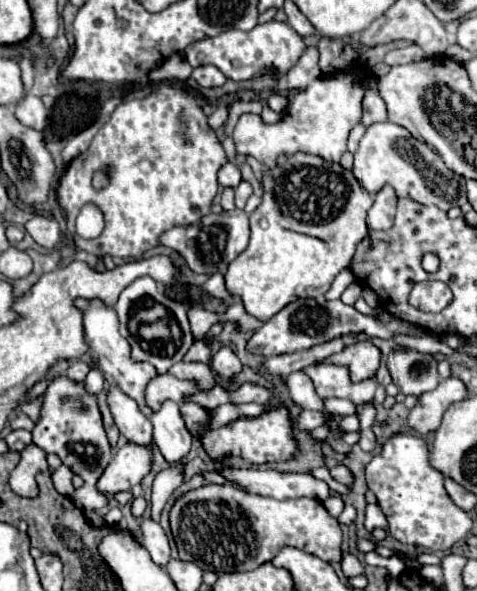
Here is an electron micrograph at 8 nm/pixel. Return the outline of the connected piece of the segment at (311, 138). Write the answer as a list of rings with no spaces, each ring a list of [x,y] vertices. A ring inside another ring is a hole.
[[[315,46],[305,48],[303,56],[297,60],[295,68],[287,72],[289,90],[297,90],[293,104],[275,124],[267,124],[257,114],[243,114],[235,126],[233,140],[237,152],[243,156],[253,156],[267,168],[275,166],[277,156],[293,154],[297,150],[307,154],[319,154],[325,160],[339,162],[347,150],[349,130],[361,122],[361,100],[363,100],[363,80],[367,72],[363,68],[351,68],[349,72],[337,72],[323,78],[319,66],[319,52]]]

